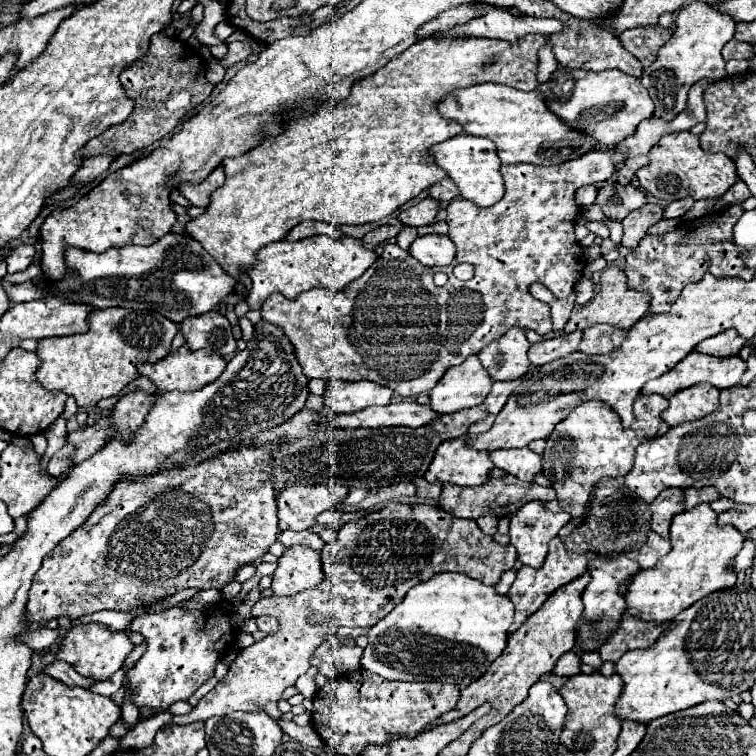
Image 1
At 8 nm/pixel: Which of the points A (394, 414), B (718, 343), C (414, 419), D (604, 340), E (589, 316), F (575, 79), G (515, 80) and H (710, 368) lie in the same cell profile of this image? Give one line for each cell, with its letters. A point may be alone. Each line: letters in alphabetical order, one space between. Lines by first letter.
A C
B
D
E
F
G
H

